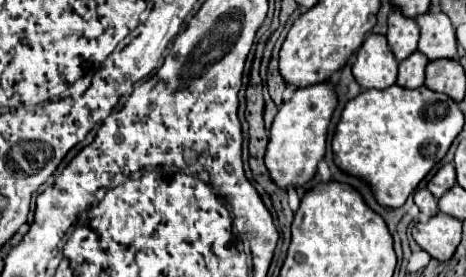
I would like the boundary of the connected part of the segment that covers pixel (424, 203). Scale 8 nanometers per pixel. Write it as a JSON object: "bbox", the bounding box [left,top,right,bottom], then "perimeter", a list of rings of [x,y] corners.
{"bbox":[413,189,439,219],"perimeter":[[[427,189],[415,191],[413,199],[415,199],[415,205],[421,209],[421,215],[423,215],[425,219],[439,213],[439,209],[437,209],[437,199],[435,199]]]}

